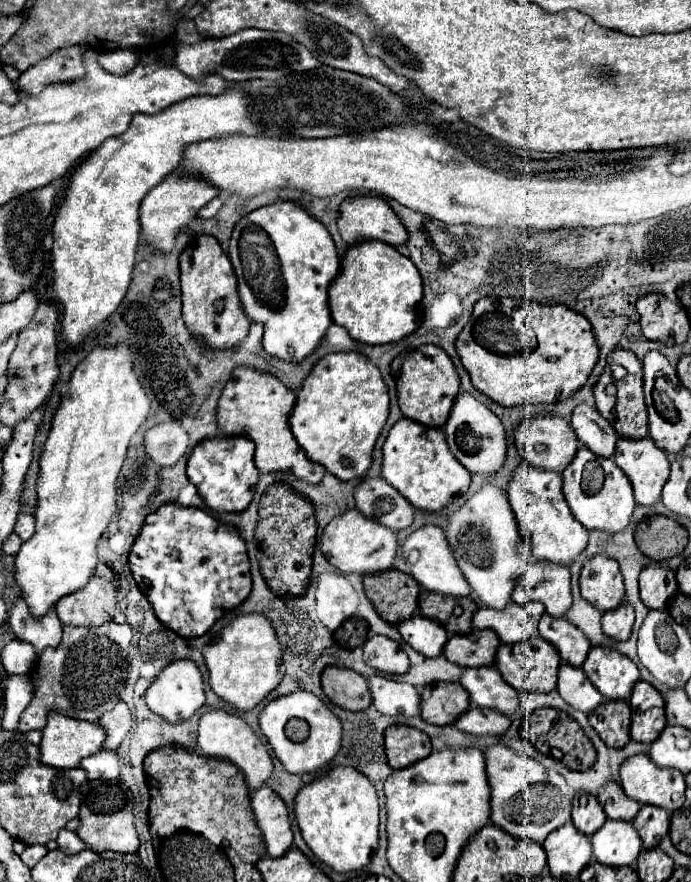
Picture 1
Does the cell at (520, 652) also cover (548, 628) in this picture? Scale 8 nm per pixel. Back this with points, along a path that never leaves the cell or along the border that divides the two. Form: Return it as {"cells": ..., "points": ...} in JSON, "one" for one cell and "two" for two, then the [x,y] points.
{"cells":"two","points":[[539,635],[543,639],[545,639],[546,642],[551,643],[551,645],[554,645],[557,648],[558,654],[561,656],[562,662]]}

